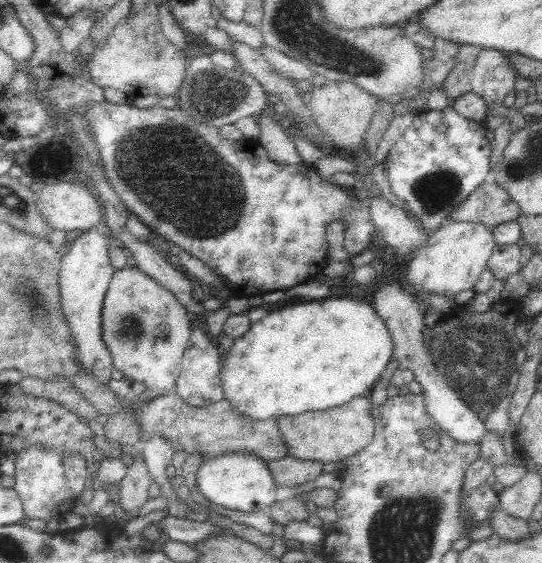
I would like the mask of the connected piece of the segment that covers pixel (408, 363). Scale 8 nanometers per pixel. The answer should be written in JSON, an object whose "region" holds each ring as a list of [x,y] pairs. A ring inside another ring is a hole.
{"region":[[[380,283],[380,286],[374,288],[372,306],[378,317],[384,322],[386,330],[390,332],[392,358],[397,361],[400,368],[410,370],[414,374],[414,380],[421,386],[420,394],[424,394],[424,410],[436,422],[436,427],[444,430],[457,443],[481,444],[486,433],[484,422],[446,383],[444,376],[436,369],[428,344],[423,339],[424,303],[402,285]]]}

